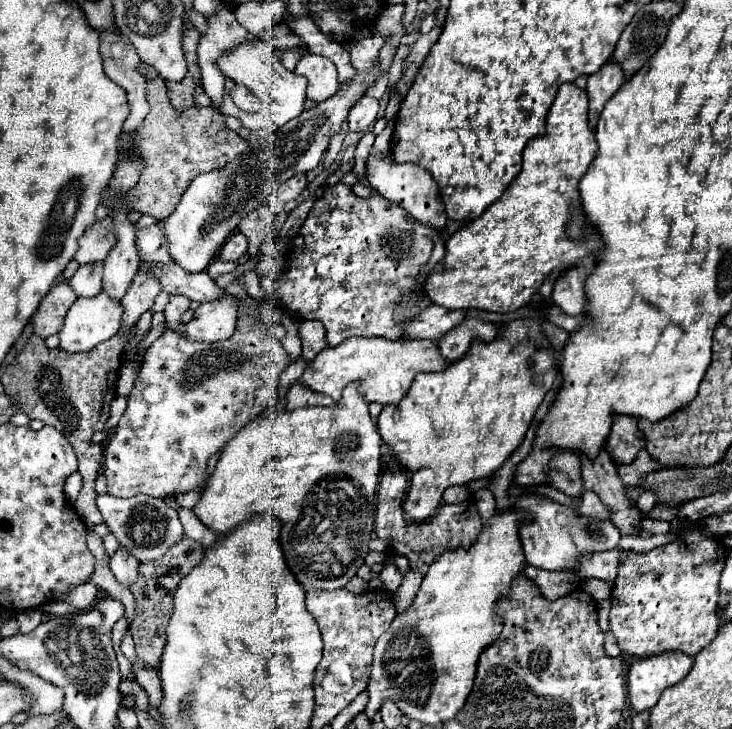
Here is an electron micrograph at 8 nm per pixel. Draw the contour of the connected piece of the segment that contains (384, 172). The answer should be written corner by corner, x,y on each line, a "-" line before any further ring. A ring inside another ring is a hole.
370,149
370,155
366,157
366,179
372,189
376,189
382,197
390,201
396,201
400,207
406,207
406,211
410,211
410,215
414,215
414,219
418,219
420,223
430,223
432,227
438,227
438,231
444,229
448,217
442,207
438,185
434,183
432,175
426,169
414,163
396,163
392,159
390,149
386,151

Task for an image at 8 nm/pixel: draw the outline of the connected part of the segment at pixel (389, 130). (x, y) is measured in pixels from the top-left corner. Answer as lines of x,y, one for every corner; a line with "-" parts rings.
390,121
390,123
386,125
386,129
384,129
380,135
376,135
374,149
386,149
386,147
390,145
390,141
392,141
392,133
394,133
394,121

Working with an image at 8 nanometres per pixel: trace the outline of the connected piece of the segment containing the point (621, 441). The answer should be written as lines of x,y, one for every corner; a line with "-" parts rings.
614,417
612,433
606,443
606,451
610,453
616,465
628,465
636,459
638,451
646,447
644,435
638,429
638,421
634,417

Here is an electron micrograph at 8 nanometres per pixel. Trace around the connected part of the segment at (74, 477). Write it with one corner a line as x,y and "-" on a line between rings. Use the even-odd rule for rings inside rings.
76,471
76,473
72,473
72,475
66,479
66,485
64,485
66,499
68,499
70,503
76,501
76,497
78,497
78,493
80,493
80,487
82,487
82,477
80,477
80,473

